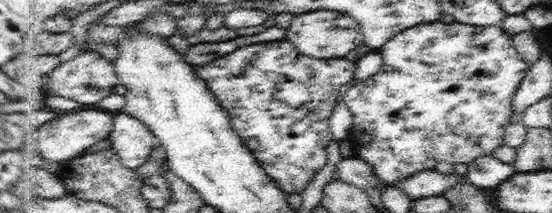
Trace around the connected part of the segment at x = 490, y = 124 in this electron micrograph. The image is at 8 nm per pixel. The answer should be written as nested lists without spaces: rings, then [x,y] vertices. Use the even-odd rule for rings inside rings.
[[[441,21],[422,23],[418,27],[407,28],[396,35],[394,39],[386,44],[381,50],[384,56],[385,64],[381,72],[372,79],[359,84],[353,84],[347,88],[344,93],[344,99],[350,106],[352,113],[355,115],[355,128],[353,129],[353,137],[358,144],[358,152],[356,156],[360,156],[366,161],[370,161],[376,169],[376,173],[385,180],[387,184],[399,187],[404,179],[418,174],[420,171],[434,170],[438,168],[438,164],[442,162],[450,164],[470,164],[472,160],[484,154],[494,154],[494,150],[498,146],[504,145],[504,130],[511,124],[511,119],[515,116],[512,111],[512,100],[515,100],[516,92],[526,78],[530,68],[522,59],[522,56],[516,51],[512,44],[510,33],[504,31],[501,26],[476,26],[466,24],[460,21],[446,23]]]

